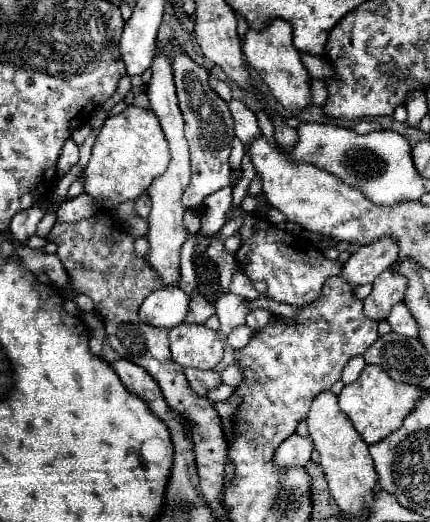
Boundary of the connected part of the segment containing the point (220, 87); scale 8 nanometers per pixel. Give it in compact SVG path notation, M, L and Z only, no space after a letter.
M210 75L210 87L212 87L224 101L230 101L230 99L232 99L230 87L228 87L224 81L220 81L220 79L216 79L216 77L212 77L212 75Z

